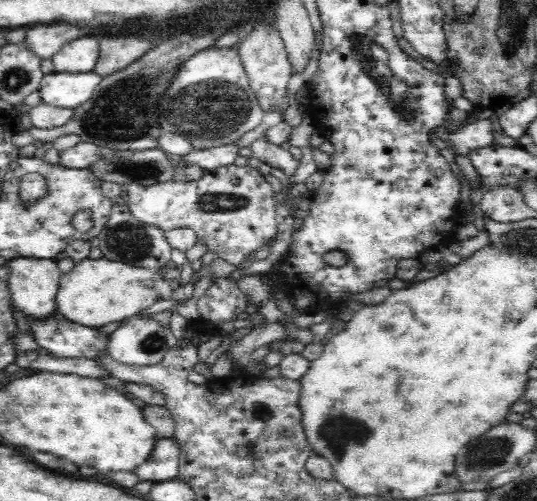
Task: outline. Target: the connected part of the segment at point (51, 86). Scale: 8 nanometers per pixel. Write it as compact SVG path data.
M57 73L43 76L38 91L47 105L73 109L88 101L100 85L102 77L96 73Z

